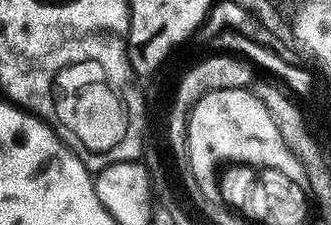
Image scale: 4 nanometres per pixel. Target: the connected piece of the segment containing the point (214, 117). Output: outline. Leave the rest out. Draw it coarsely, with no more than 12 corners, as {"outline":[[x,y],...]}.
{"outline":[[252,89],[212,90],[189,113],[191,172],[219,194],[220,162],[306,181]]}

